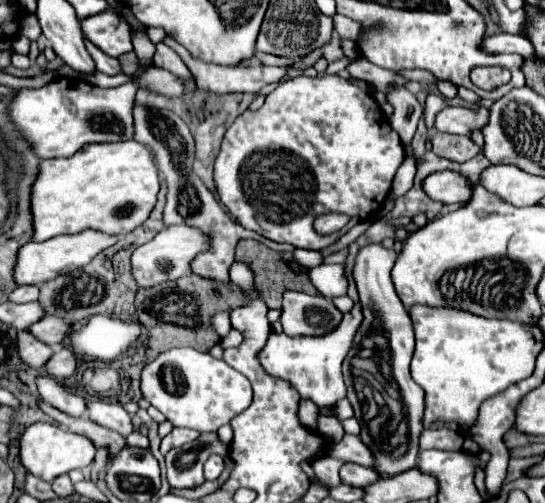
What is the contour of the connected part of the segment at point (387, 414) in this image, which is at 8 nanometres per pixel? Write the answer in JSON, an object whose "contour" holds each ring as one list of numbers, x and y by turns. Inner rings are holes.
{"contour":[[367,244,359,250,353,278,359,290,363,322,343,362,347,398,355,410,357,422,361,424,361,440,375,454,375,468,379,474,399,474,415,468,419,434,423,430,421,416,425,394,409,376,409,362,415,346,413,326,389,276,395,258,395,250,385,248,383,244]]}

